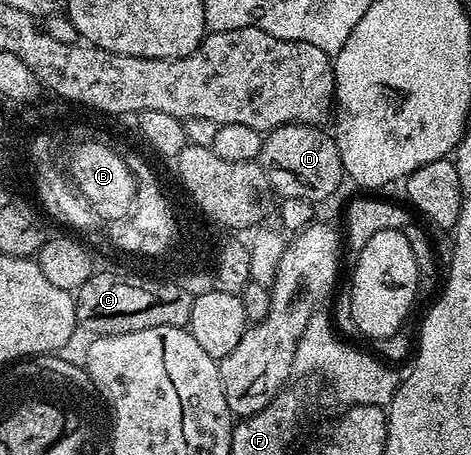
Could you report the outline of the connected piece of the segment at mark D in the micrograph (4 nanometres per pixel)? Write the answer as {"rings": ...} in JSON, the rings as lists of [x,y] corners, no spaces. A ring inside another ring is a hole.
{"rings":[[[287,123],[281,127],[275,127],[274,130],[263,136],[258,162],[263,167],[272,190],[277,196],[285,199],[302,197],[303,199],[319,201],[319,199],[330,198],[339,189],[340,182],[345,182],[346,176],[344,166],[340,160],[340,150],[335,138],[329,132],[327,135],[323,131],[324,129],[323,126],[310,123]]]}

